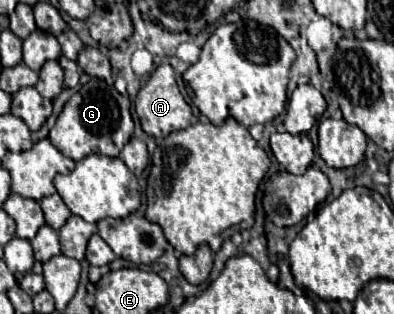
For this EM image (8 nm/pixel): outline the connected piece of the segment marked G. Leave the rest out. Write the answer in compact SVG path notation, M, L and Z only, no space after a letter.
M91 79L65 103L55 127L49 131L51 143L73 161L79 161L89 153L117 157L131 137L133 119L129 97L121 95L115 87L105 85L101 79Z

